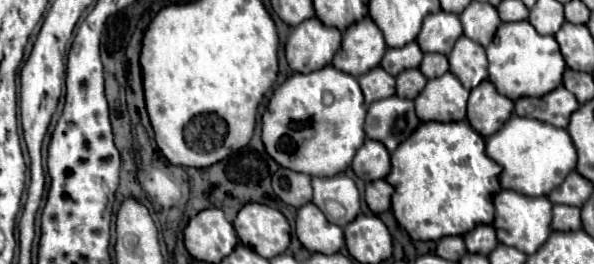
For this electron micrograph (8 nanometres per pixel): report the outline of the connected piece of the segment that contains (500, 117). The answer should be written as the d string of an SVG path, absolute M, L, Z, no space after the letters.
M481 81L469 95L467 121L471 127L487 137L503 127L507 117L513 115L513 101L497 93L491 81Z

